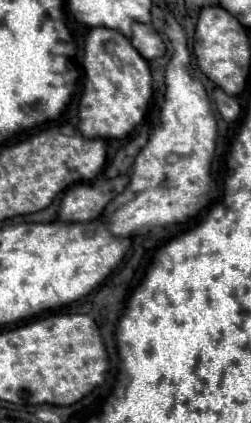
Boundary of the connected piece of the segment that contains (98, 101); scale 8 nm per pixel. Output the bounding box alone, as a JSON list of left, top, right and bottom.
[80,28,152,138]

